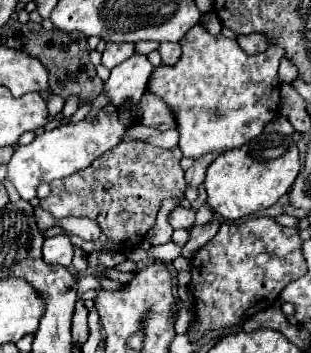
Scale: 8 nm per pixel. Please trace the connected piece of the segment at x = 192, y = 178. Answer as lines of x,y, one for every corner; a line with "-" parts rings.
209,152
209,154
197,158
195,164
185,172
185,180
187,180
187,184
191,184
191,186
199,186
199,184
205,180
207,166
209,166
217,156
219,156
219,152

